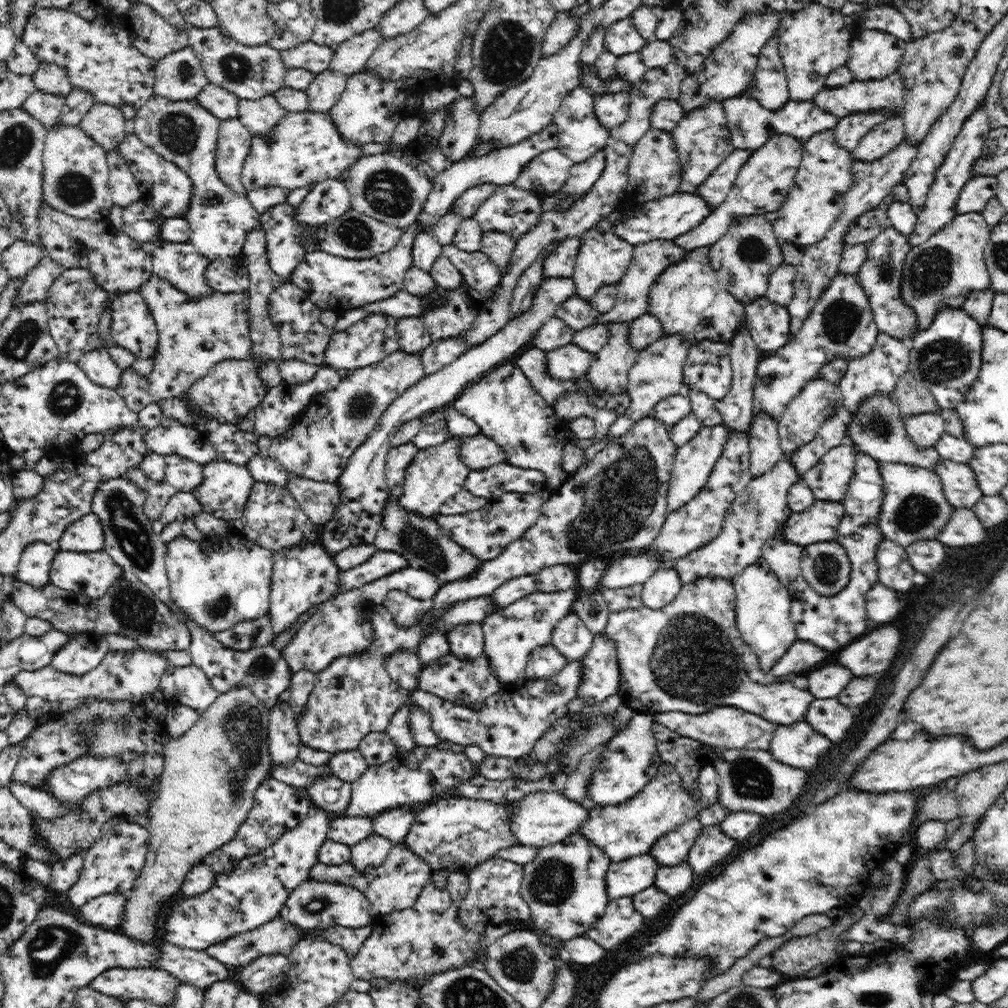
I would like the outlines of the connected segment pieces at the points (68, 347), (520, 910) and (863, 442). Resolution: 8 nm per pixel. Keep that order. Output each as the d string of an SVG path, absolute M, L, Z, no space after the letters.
M68 268L52 283L44 303L47 306L48 331L56 343L58 354L66 360L77 363L87 352L101 348L99 320L101 313L111 306L112 294L104 290L95 276L84 268Z
M496 857L476 865L469 872L468 893L455 903L458 907L456 910L457 922L477 934L481 934L489 923L493 925L514 924L517 921L527 923L530 911L519 892L522 876L521 865Z
M877 391L859 403L859 408L851 413L846 435L850 437L852 448L856 453L862 452L879 464L908 464L932 469L941 459L933 448L920 449L910 440L904 427L904 416L894 414L893 395Z

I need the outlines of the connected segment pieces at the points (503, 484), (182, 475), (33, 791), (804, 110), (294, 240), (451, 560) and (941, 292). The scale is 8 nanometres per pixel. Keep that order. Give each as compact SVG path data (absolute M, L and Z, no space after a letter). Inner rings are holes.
M500 463L489 468L471 470L463 488L468 489L476 497L492 501L507 492L517 492L524 495L542 493L546 486L544 486L542 471Z
M172 454L164 456L164 480L180 492L191 492L202 482L203 466L190 459Z
M10 780L6 788L10 789L22 806L41 818L56 818L66 812L62 803L47 790L43 791L41 788L31 787L15 780Z
M748 92L738 96L727 97L721 102L727 118L727 127L731 134L731 143L735 149L754 151L764 146L774 135L786 134L804 142L810 136L824 130L833 130L839 118L830 112L822 110L813 100L788 100L784 106L776 110L764 108Z
M286 202L276 204L260 214L260 228L266 235L266 257L268 265L276 275L286 278L292 274L296 264L304 258L309 248L304 250L300 245L300 236L314 238L314 243L323 238L324 226L319 229L304 227L302 223L296 223L292 217L294 206Z
M391 494L382 508L382 518L374 546L378 551L400 553L400 556L408 561L408 567L434 573L442 583L460 580L474 574L481 562L480 559L470 555L466 549L446 537L440 531L440 526L435 519L420 516L416 512L402 508L398 497Z
M967 212L955 215L944 228L932 234L926 242L913 246L906 252L906 258L902 264L902 278L900 278L900 299L904 305L912 308L912 311L916 313L916 333L927 329L938 311L946 307L960 309L970 292L991 288L983 255L990 232L991 227L981 213Z

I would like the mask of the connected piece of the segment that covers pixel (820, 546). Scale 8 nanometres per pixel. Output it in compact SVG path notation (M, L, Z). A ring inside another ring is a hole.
M834 540L803 547L799 569L806 584L824 596L840 592L851 572L846 551Z

